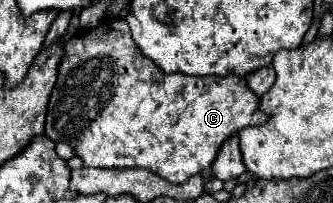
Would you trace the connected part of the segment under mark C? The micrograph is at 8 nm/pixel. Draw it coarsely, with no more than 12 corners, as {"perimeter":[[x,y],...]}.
{"perimeter":[[125,19],[65,43],[45,135],[171,183],[267,123],[245,77],[165,73]]}

